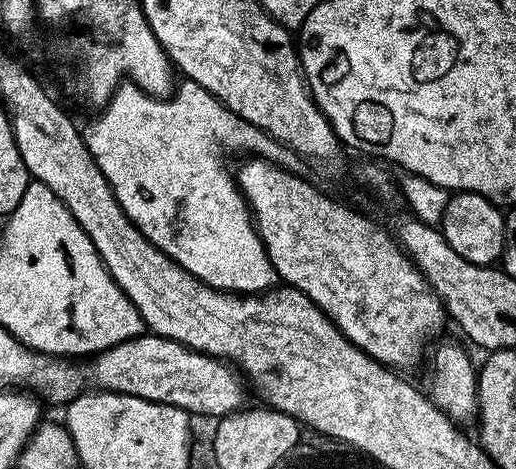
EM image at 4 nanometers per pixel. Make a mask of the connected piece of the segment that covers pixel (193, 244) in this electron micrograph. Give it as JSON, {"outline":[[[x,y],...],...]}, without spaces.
{"outline":[[[124,82],[116,88],[115,92],[111,96],[110,100],[107,101],[105,107],[102,109],[103,112],[99,116],[99,121],[96,122],[95,125],[91,128],[91,133],[88,131],[86,133],[85,139],[87,141],[87,149],[91,151],[93,154],[93,158],[97,162],[97,166],[101,170],[101,174],[105,174],[105,178],[109,182],[109,186],[113,191],[115,191],[115,197],[117,198],[117,202],[120,206],[125,210],[125,214],[128,218],[136,224],[136,226],[141,230],[141,234],[145,234],[145,238],[149,238],[150,240],[155,241],[155,245],[159,247],[159,249],[164,252],[169,258],[173,258],[186,270],[189,274],[193,274],[199,280],[205,281],[211,288],[218,288],[221,292],[233,292],[236,294],[258,294],[260,292],[268,291],[277,284],[277,277],[275,275],[275,267],[273,266],[273,262],[269,262],[269,254],[265,250],[265,246],[261,242],[261,238],[259,237],[259,233],[255,230],[255,221],[253,219],[253,213],[250,208],[247,207],[246,200],[243,199],[243,193],[240,192],[239,186],[236,180],[236,177],[233,175],[232,169],[231,172],[227,168],[223,168],[223,152],[247,152],[243,154],[250,154],[255,158],[262,158],[265,160],[270,160],[271,163],[279,165],[281,168],[285,168],[288,170],[294,169],[297,163],[297,157],[294,152],[291,151],[290,148],[285,148],[283,145],[278,144],[276,140],[274,140],[269,134],[265,134],[262,132],[257,126],[253,126],[249,122],[245,122],[245,118],[241,118],[237,114],[233,114],[233,110],[229,110],[219,99],[216,98],[213,94],[209,94],[209,90],[205,90],[201,86],[197,86],[196,84],[191,84],[190,86],[186,86],[187,88],[182,88],[182,86],[176,87],[172,95],[166,98],[160,98],[157,96],[151,96],[147,92],[143,92],[140,88],[136,86],[136,84],[130,82]]]}

